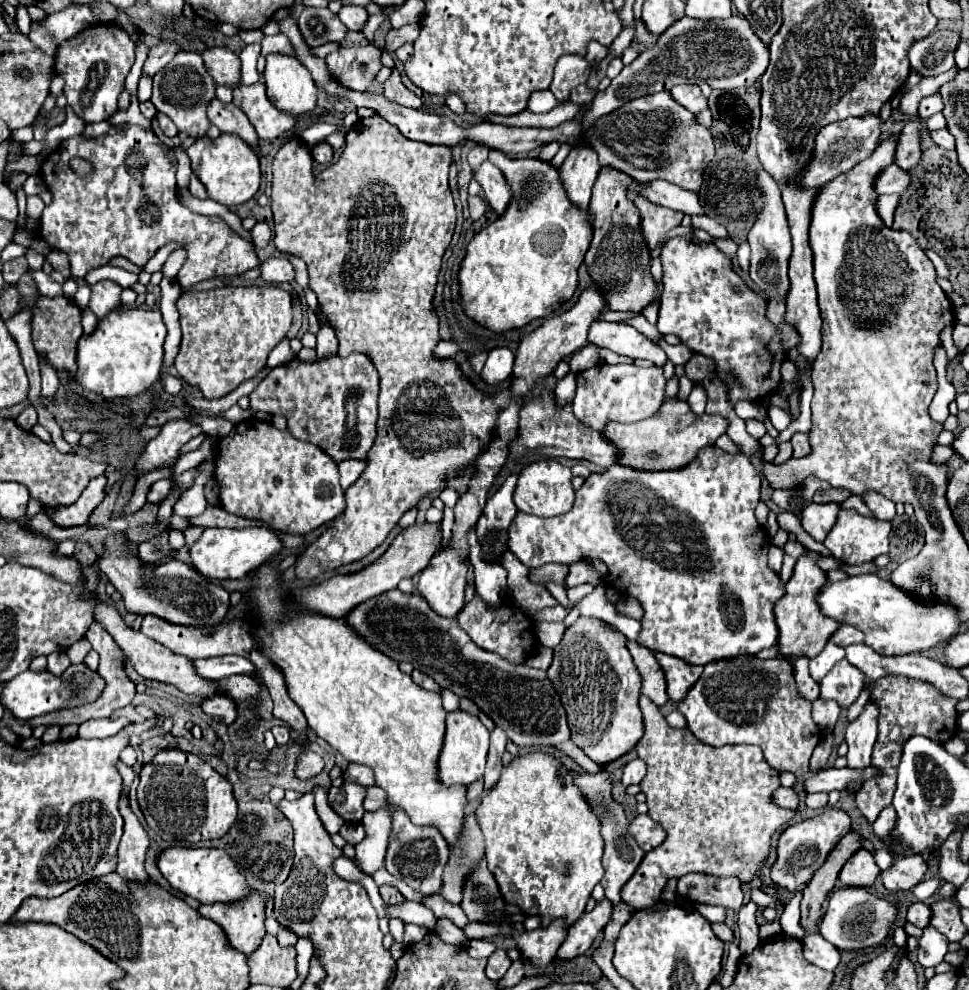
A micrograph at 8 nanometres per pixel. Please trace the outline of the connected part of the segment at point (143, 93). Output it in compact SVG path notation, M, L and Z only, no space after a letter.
M142 74L139 84L138 84L138 100L139 102L144 102L150 100L152 96L153 80L152 77Z

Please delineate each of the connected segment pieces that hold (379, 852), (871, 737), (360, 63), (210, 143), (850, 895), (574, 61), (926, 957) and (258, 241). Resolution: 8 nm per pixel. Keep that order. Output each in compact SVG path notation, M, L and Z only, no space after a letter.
M384 804L374 812L366 812L362 818L366 836L360 844L356 844L356 864L368 876L384 868L388 840L392 836L392 814L394 808Z
M870 698L866 702L862 714L848 724L848 728L846 728L846 742L848 742L846 758L848 758L848 766L850 768L870 766L872 746L876 742L878 716L880 716L880 708Z
M372 44L366 46L346 46L326 56L326 64L334 78L338 78L346 88L352 90L368 90L374 82L376 74L382 68L380 62L382 50Z
M220 134L218 138L204 136L202 140L194 140L192 146L186 148L186 154L192 162L192 172L206 186L208 196L224 206L244 204L250 200L260 186L260 164L250 146L236 134Z
M840 888L830 894L828 912L820 924L820 934L840 950L858 950L880 944L896 918L896 906L876 898L864 888Z
M578 54L562 56L556 64L554 80L552 80L550 90L554 92L558 102L566 102L568 94L576 86L580 86L588 80L588 74L590 74L590 64L586 62L584 56L578 56Z
M924 928L918 946L918 962L926 966L938 966L948 952L948 938L934 928Z
M258 222L258 224L250 230L250 234L252 234L252 244L254 244L256 248L266 248L268 240L272 238L272 232L270 232L268 224L264 224L264 222Z

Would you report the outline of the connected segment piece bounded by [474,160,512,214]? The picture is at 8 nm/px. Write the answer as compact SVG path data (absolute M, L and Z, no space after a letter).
M484 160L476 170L474 170L474 178L478 180L478 184L482 186L488 204L502 214L510 202L510 186L506 184L502 172L488 160Z

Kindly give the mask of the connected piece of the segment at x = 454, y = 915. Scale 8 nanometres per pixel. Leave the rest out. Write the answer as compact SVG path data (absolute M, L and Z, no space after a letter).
M440 894L436 896L426 896L424 900L420 900L426 908L430 908L434 914L436 914L436 918L450 918L456 926L464 926L464 924L468 924L468 918L466 918L466 914L462 912L462 908L458 908L458 904L450 904L450 902L446 902Z

